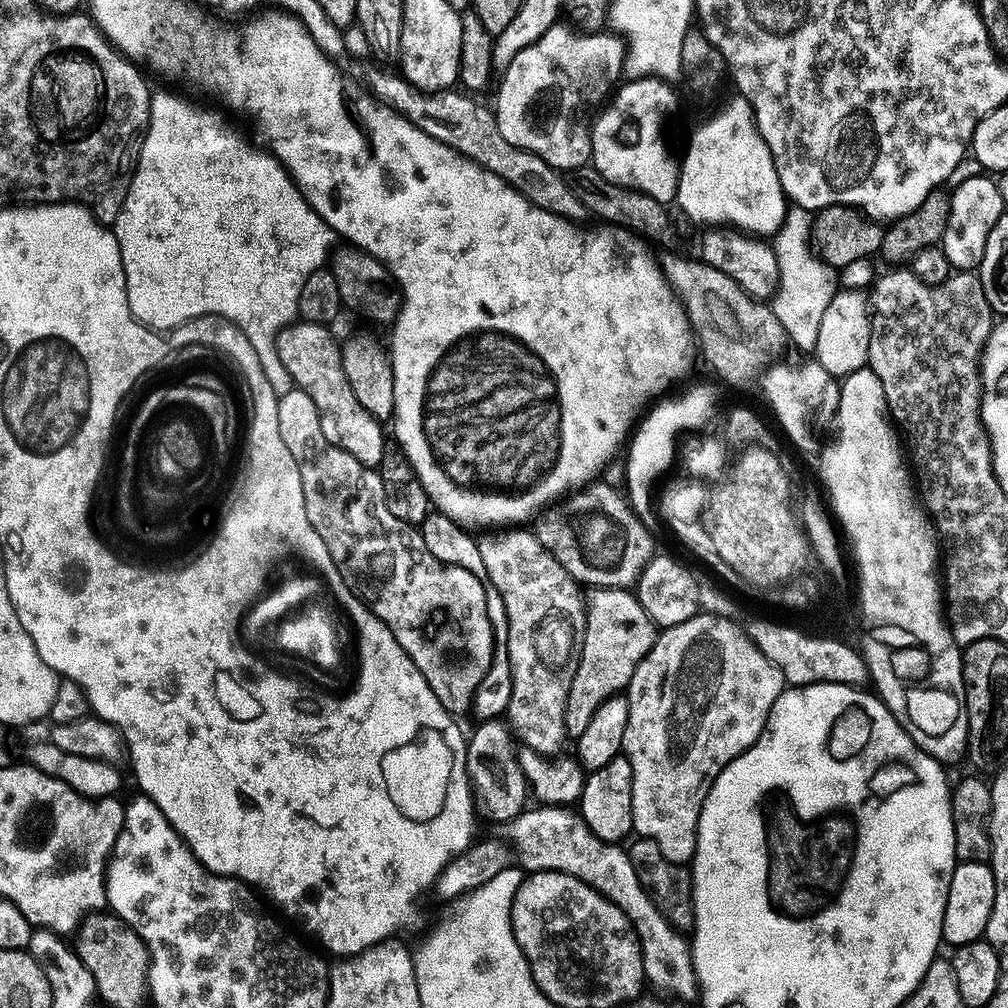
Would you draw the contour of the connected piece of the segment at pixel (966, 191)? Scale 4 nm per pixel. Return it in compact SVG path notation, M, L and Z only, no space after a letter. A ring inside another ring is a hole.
M988 174L968 176L956 189L950 192L950 218L946 222L942 247L946 258L956 270L976 270L986 254L986 238L994 230L994 222L1005 212L1002 194L998 194L995 179Z

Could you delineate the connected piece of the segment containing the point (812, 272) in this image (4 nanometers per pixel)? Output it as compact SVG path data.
M789 209L784 224L774 237L773 248L778 258L779 286L772 299L772 309L782 323L785 337L800 350L813 353L818 331L830 300L838 291L837 271L812 255L811 219L799 209Z

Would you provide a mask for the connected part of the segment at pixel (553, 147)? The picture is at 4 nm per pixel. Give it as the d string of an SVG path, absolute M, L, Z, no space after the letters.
M557 22L538 42L518 50L503 69L494 103L502 138L510 146L538 154L542 162L557 170L583 168L591 161L592 107L603 105L613 91L608 72L624 71L626 44L619 35L608 30L580 32L571 32L564 22Z

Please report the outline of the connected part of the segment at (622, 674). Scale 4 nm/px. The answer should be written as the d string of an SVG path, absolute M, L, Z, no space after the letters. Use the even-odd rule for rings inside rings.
M589 587L583 597L584 641L564 710L564 734L568 738L582 735L590 718L594 718L594 710L598 710L606 698L619 696L627 689L634 670L638 670L638 662L646 658L658 635L656 623L642 610L635 591Z

